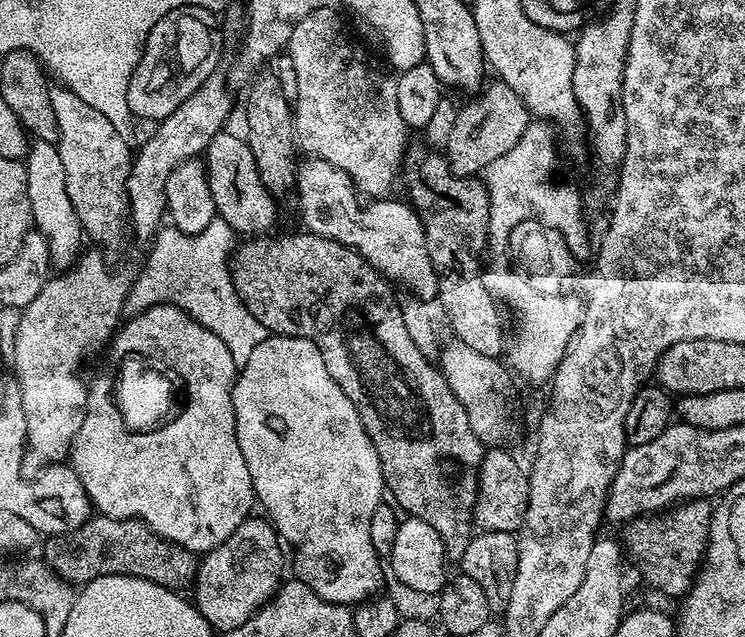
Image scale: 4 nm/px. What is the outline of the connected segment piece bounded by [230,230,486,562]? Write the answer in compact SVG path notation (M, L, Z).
M307 230L299 231L293 236L282 236L274 240L264 240L268 238L245 239L248 241L245 244L243 241L235 249L230 261L233 284L237 293L244 300L246 310L254 314L254 317L262 322L262 326L267 328L269 333L277 336L297 336L314 342L318 350L321 351L322 361L325 363L330 378L342 388L343 394L350 398L350 402L354 404L354 408L362 420L366 434L374 444L374 450L378 450L387 495L393 496L391 499L401 513L407 514L411 519L426 522L426 526L434 526L434 530L438 530L444 543L447 559L458 562L466 550L468 541L474 535L476 488L480 485L480 463L484 457L486 446L478 438L478 434L474 434L474 430L470 430L470 418L466 418L466 410L462 410L462 402L458 402L458 398L454 398L454 390L450 390L444 373L435 363L430 362L429 357L422 354L422 350L418 350L418 346L414 346L414 341L410 339L410 333L406 331L406 325L402 322L402 310L397 293L392 293L393 285L385 280L380 271L374 266L370 266L370 262L366 262L366 258L359 256L354 249L342 246L330 238L322 238Z

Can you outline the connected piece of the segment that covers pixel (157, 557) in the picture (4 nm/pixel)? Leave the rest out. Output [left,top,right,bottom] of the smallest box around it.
[42,514,197,590]

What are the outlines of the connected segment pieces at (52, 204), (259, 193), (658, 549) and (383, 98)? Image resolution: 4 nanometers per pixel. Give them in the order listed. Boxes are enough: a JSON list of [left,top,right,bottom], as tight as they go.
[[26,139,82,270],[202,130,277,234],[622,499,712,598],[286,6,410,197]]

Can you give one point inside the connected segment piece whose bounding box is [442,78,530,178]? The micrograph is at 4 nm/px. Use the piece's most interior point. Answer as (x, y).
(487, 127)

